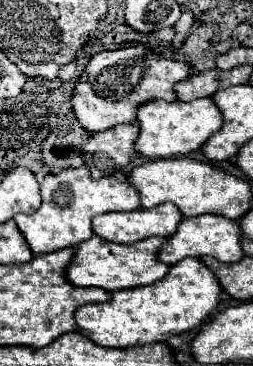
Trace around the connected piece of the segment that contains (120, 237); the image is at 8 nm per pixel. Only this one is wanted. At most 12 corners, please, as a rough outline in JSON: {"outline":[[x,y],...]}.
{"outline":[[173,204],[99,214],[93,234],[117,244],[171,236]]}

